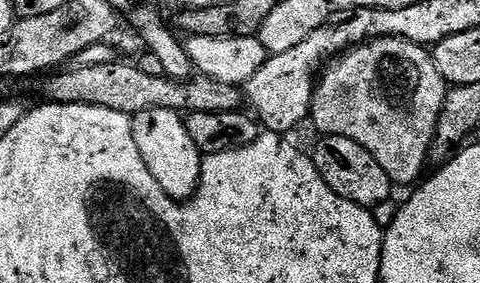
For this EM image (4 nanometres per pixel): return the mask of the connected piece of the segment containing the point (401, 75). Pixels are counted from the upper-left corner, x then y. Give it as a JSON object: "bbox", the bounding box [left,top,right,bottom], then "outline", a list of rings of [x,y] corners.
{"bbox":[309,39,448,187],"outline":[[[371,39],[368,43],[362,43],[358,47],[351,47],[349,51],[342,52],[321,72],[320,78],[314,88],[314,100],[310,106],[309,122],[311,124],[314,123],[315,129],[322,131],[318,133],[321,133],[323,136],[339,135],[340,137],[348,137],[348,141],[356,141],[356,145],[364,145],[364,149],[368,149],[368,153],[372,153],[372,157],[376,157],[377,163],[383,167],[384,173],[388,173],[391,184],[398,186],[399,183],[400,186],[406,187],[409,183],[415,182],[414,184],[417,184],[423,178],[422,170],[428,167],[430,146],[434,144],[436,125],[442,115],[442,106],[446,100],[447,90],[448,84],[446,78],[442,76],[440,69],[436,69],[433,54],[427,48],[407,39]]]}

